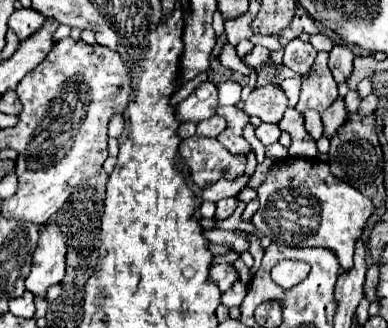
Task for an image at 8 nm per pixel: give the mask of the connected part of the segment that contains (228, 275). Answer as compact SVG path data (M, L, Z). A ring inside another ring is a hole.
M228 262L214 264L210 270L210 280L214 280L218 284L220 292L226 292L238 280L238 272L236 272L234 264L228 264Z

